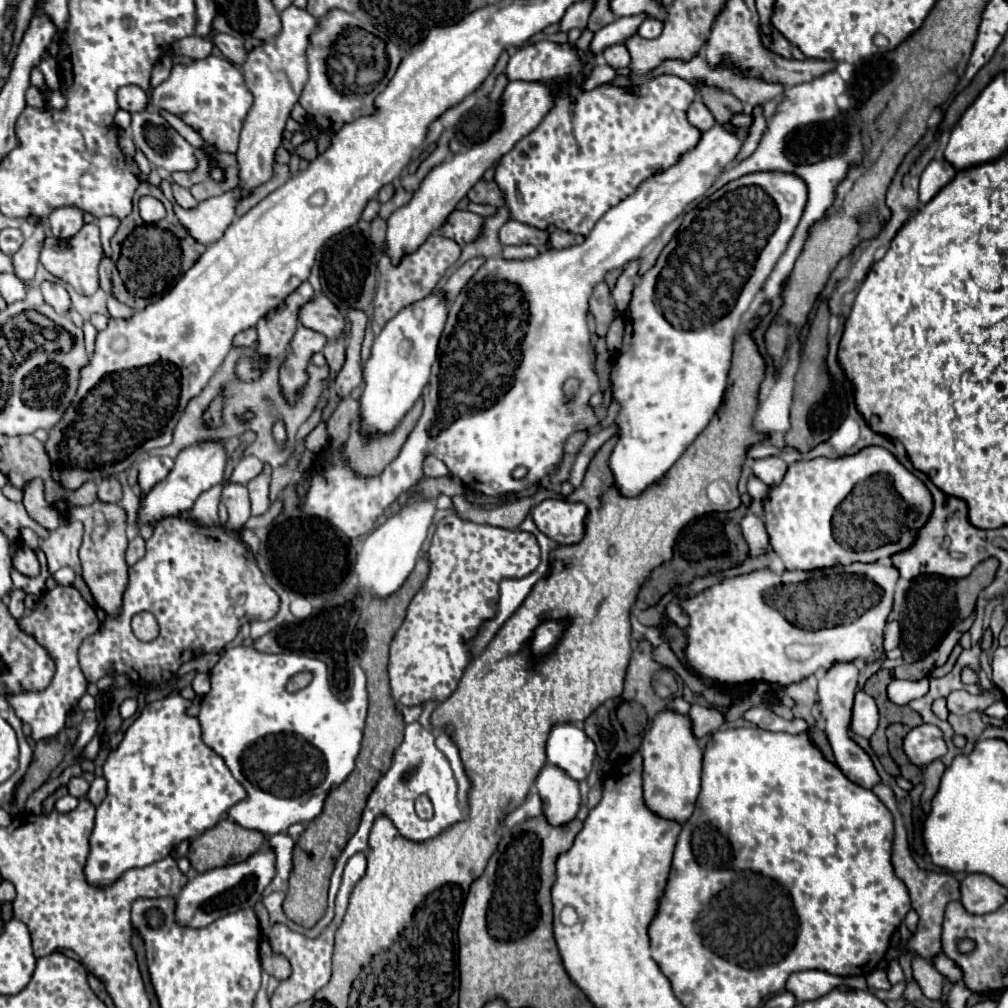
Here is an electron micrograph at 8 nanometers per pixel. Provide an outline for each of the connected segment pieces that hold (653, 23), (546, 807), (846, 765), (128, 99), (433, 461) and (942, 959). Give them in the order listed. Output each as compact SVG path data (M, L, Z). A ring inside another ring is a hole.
M644 19L638 27L638 35L644 39L656 39L662 31L662 21L658 19Z
M546 765L540 771L536 779L536 791L540 793L542 811L550 825L560 827L576 817L580 807L578 783L568 779L568 775L564 775L564 771L558 767Z
M836 663L836 667L830 667L824 677L818 681L818 697L820 697L820 709L826 719L826 737L834 751L836 765L864 789L872 789L876 783L880 783L880 777L874 769L874 763L870 755L850 737L850 723L852 723L852 705L854 705L854 691L856 691L856 679L858 669L852 663Z
M126 85L118 89L118 107L128 111L128 113L136 113L136 111L146 111L148 107L148 93L142 91L136 85Z
M430 455L424 461L424 473L426 473L426 477L446 477L450 471L448 471L448 467L440 459Z
M938 955L934 961L932 961L932 965L948 979L948 981L952 981L952 983L960 983L962 981L962 969L952 961L952 959L948 959L946 955Z

